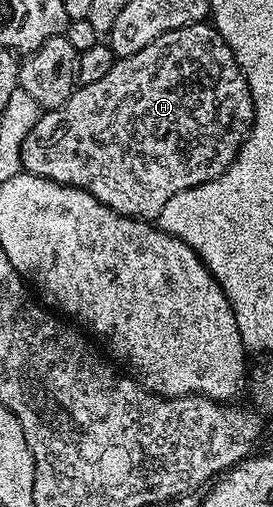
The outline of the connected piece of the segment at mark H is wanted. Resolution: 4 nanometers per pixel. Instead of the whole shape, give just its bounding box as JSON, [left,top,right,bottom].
[21,21,253,220]

